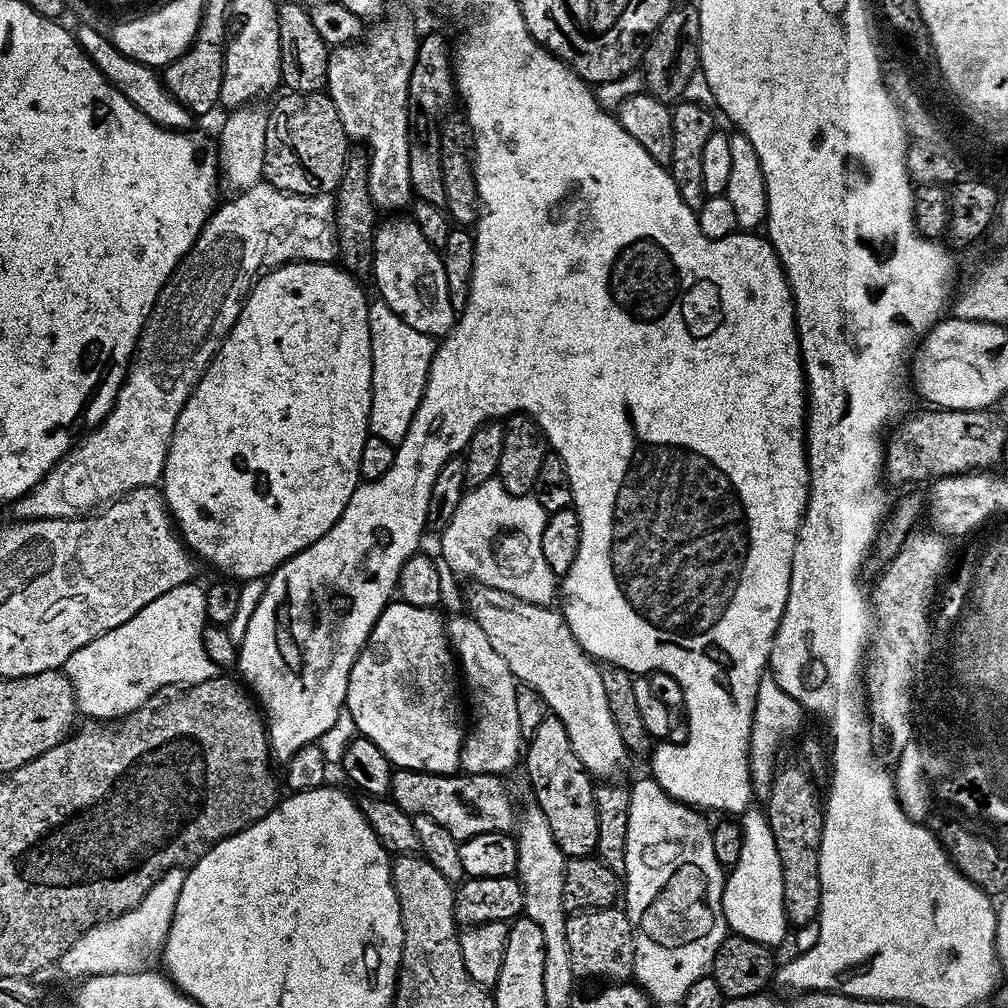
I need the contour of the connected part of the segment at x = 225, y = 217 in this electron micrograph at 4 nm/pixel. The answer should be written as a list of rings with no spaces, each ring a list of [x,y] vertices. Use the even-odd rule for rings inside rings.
[[[261,182],[237,191],[235,196],[236,200],[229,204],[221,203],[217,207],[204,223],[192,249],[180,259],[170,278],[160,287],[158,298],[136,339],[132,363],[128,365],[128,372],[106,418],[83,439],[73,443],[68,453],[25,496],[16,499],[10,508],[13,517],[74,520],[120,499],[130,490],[159,485],[178,414],[182,414],[182,406],[186,406],[192,391],[196,389],[196,383],[208,369],[208,363],[216,357],[216,351],[234,326],[244,301],[257,280],[273,268],[295,264],[298,260],[326,264],[337,259],[336,202],[331,195],[299,196],[278,190],[273,184]]]

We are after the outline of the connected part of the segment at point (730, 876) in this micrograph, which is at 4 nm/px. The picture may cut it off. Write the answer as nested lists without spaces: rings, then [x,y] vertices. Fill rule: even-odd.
[[[752,808],[742,819],[744,841],[742,842],[742,858],[727,873],[722,894],[722,910],[729,929],[737,936],[745,936],[759,944],[777,946],[790,931],[788,915],[784,912],[782,898],[782,866],[778,862],[778,846],[774,846],[774,834],[768,825],[768,817],[763,811]]]

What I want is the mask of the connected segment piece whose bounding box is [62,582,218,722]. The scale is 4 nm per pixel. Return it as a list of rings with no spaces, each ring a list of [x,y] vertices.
[[[193,582],[166,590],[162,598],[154,598],[150,606],[142,606],[130,622],[122,622],[122,626],[106,630],[106,634],[94,638],[94,642],[86,642],[86,646],[70,654],[62,671],[72,684],[81,717],[88,716],[84,718],[92,722],[110,722],[142,706],[162,686],[197,684],[217,675],[216,664],[210,662],[210,658],[206,658],[206,650],[202,650],[202,634],[208,624],[208,615],[204,588],[198,584]]]

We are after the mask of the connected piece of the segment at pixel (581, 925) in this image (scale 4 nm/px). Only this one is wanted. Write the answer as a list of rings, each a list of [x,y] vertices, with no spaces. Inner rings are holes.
[[[623,907],[589,908],[586,912],[573,912],[565,924],[570,966],[576,978],[597,976],[604,980],[600,982],[624,982],[632,976],[636,933]]]

